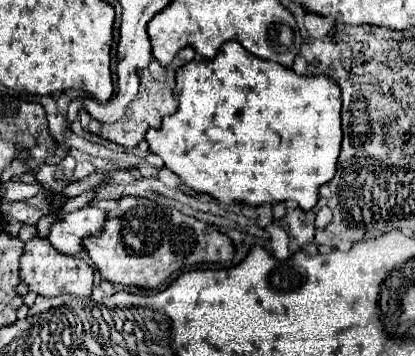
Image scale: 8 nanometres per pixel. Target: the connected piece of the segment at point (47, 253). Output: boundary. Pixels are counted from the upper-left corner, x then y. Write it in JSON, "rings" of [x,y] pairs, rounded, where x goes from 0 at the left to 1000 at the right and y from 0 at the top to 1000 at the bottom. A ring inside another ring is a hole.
{"rings":[[[84,663],[60,680],[60,708],[51,719],[51,775],[55,775],[55,792],[70,798],[70,809],[84,826],[104,826],[113,837],[142,831],[142,826],[181,826],[190,837],[214,837],[224,809],[229,753],[186,719],[157,719],[137,708],[113,669]]]}

